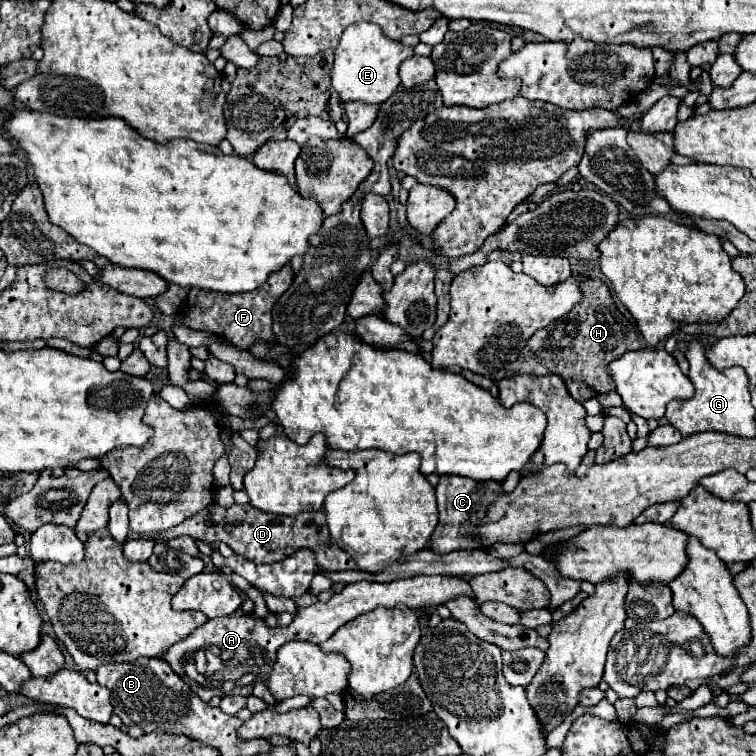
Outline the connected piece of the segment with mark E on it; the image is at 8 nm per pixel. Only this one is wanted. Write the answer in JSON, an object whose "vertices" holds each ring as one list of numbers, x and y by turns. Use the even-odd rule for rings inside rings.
{"vertices":[[372,22,352,24,342,32,340,44,336,46,332,86,340,94,342,102,362,100,366,104,382,104,396,92,400,84,398,66,410,56,414,56,414,50,410,46,404,46,398,40,388,38,376,24]]}

